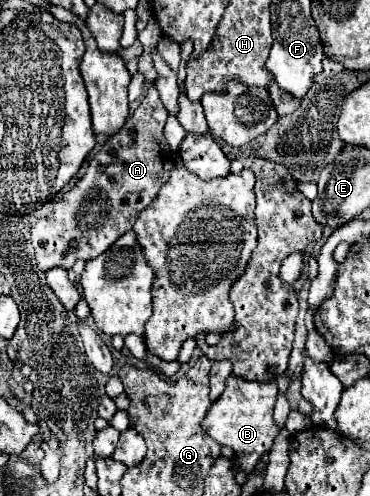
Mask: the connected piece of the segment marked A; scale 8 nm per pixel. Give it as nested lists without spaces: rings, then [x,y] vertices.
[[[150,85],[148,93],[142,97],[142,103],[134,111],[134,115],[128,117],[120,133],[108,137],[104,147],[90,159],[84,177],[70,191],[60,193],[56,201],[48,207],[48,213],[42,219],[38,219],[34,227],[30,227],[30,243],[34,247],[36,261],[42,271],[54,267],[70,269],[78,259],[90,261],[102,255],[106,249],[110,249],[110,245],[114,245],[118,237],[122,237],[126,231],[132,229],[138,213],[156,199],[160,187],[168,181],[170,165],[174,165],[174,153],[164,139],[166,119],[168,113],[158,97],[158,89]]]

